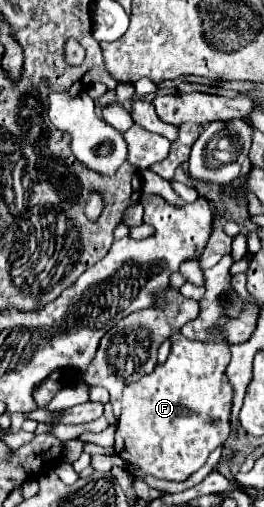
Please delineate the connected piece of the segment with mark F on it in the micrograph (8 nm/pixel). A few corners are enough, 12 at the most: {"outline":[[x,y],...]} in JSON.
{"outline":[[172,335],[114,449],[186,481],[230,433],[226,343]]}

